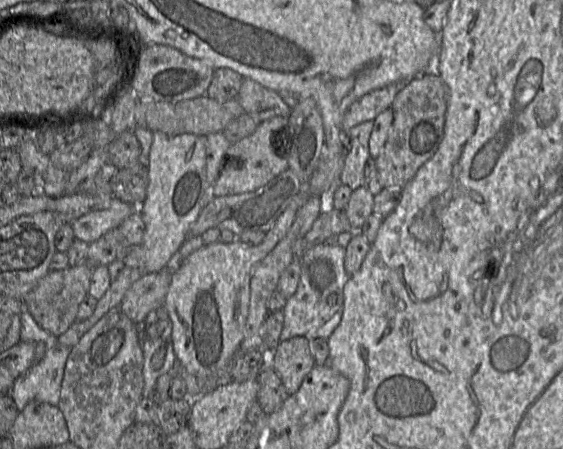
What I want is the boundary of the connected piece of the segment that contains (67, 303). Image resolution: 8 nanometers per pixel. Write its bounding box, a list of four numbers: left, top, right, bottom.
[23,263,92,337]

